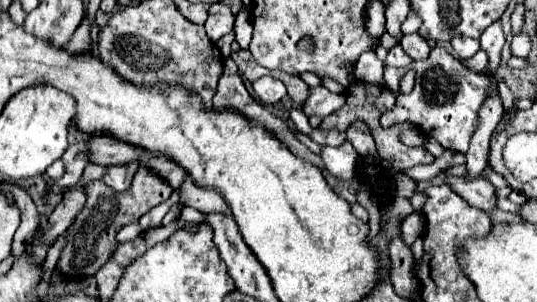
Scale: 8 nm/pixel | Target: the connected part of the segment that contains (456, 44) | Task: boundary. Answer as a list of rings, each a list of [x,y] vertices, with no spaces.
[[[454,37],[452,49],[454,49],[456,57],[468,59],[468,57],[472,57],[480,49],[480,41],[478,39],[468,39],[468,37]]]

